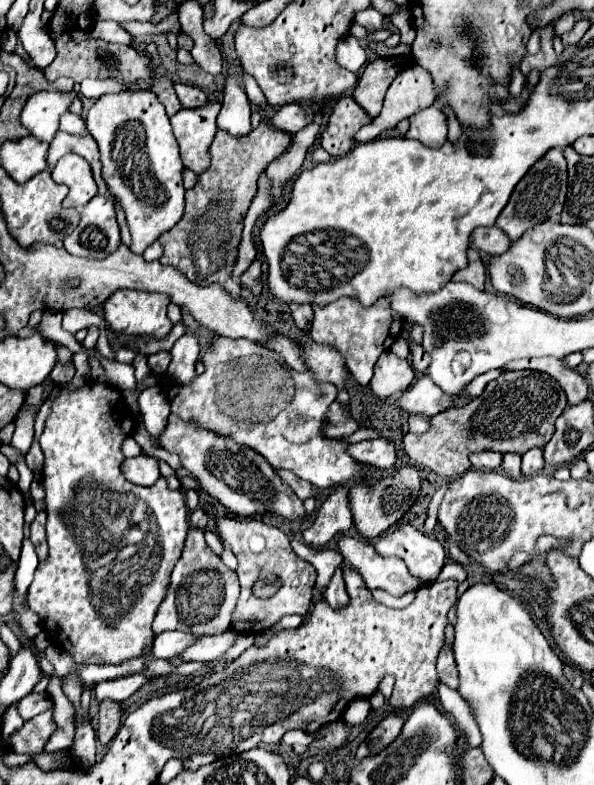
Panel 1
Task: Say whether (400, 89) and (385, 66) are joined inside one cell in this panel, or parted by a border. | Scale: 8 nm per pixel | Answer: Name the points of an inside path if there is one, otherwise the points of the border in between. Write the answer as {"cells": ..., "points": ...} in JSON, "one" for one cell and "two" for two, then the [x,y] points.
{"cells":"two","points":[[373,118],[380,114],[388,87],[392,84],[393,78],[396,78],[396,75],[410,61]]}

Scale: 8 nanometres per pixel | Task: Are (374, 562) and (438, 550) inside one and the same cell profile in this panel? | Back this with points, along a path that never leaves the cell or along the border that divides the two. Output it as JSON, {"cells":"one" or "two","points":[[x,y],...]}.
{"cells":"two","points":[[371,541],[380,555],[384,557],[399,557],[404,561],[408,571],[414,577],[418,577],[418,579],[428,583]]}

